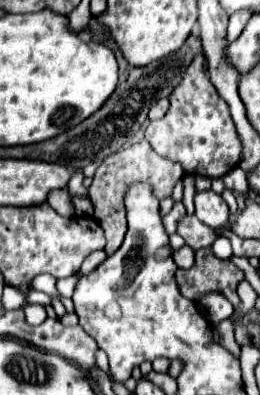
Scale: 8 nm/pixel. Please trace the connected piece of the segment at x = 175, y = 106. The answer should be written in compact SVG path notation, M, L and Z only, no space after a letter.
M200 55L200 59L194 59L192 67L188 67L186 77L170 95L168 113L158 121L150 121L146 127L146 141L160 157L180 163L184 173L218 179L240 163L242 141L236 133L236 123L228 111L228 103L220 99L212 83L206 79L202 63L204 57Z

